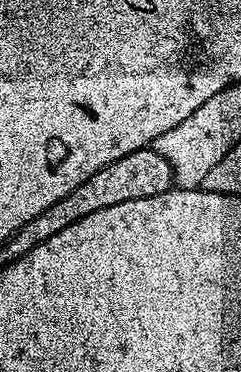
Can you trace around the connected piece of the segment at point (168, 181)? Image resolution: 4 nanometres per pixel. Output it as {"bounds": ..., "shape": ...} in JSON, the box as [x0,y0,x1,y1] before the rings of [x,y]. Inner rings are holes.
{"bounds":[16,148,174,255],"shape":[[[151,148],[136,150],[95,172],[75,192],[67,192],[63,200],[51,204],[35,220],[26,222],[19,237],[16,239],[18,255],[26,254],[32,246],[55,236],[55,232],[63,232],[67,224],[75,224],[75,220],[83,220],[83,216],[91,216],[91,212],[99,212],[99,208],[111,208],[115,204],[123,204],[123,200],[143,200],[147,196],[159,196],[167,192],[174,185],[173,173],[167,160],[159,156]],[[21,238],[21,239],[20,239]]]}

